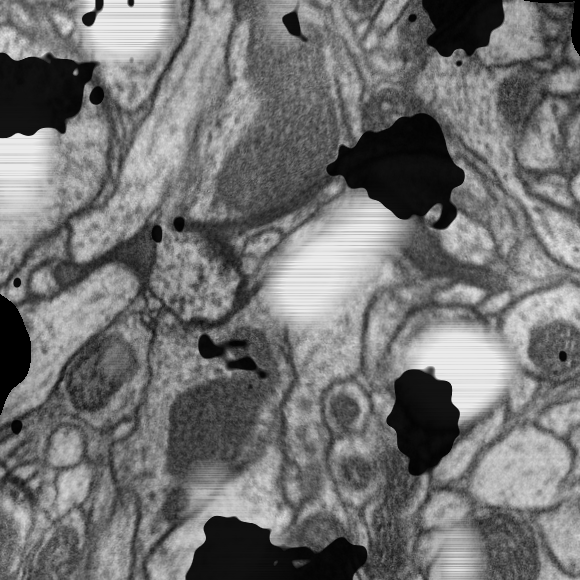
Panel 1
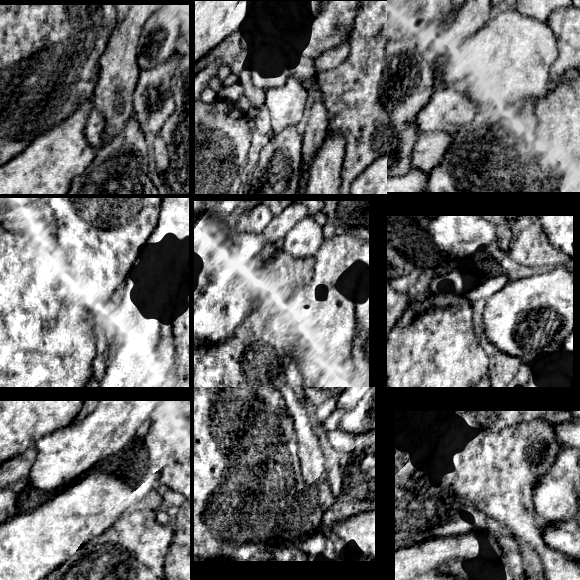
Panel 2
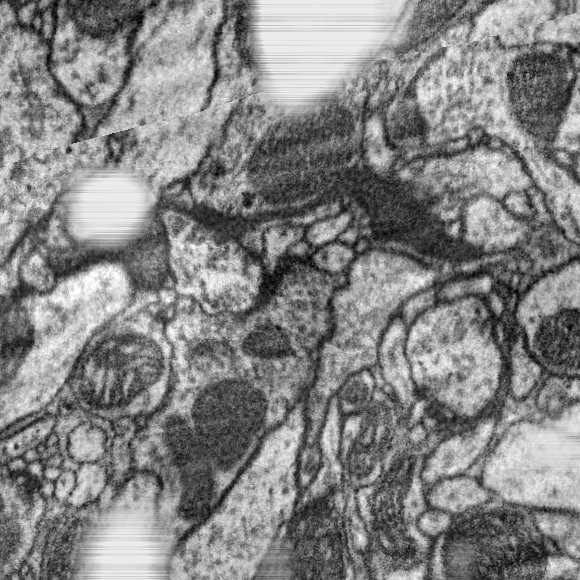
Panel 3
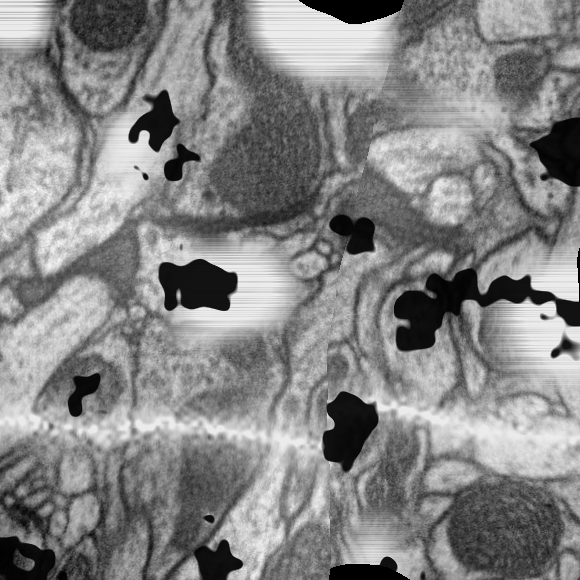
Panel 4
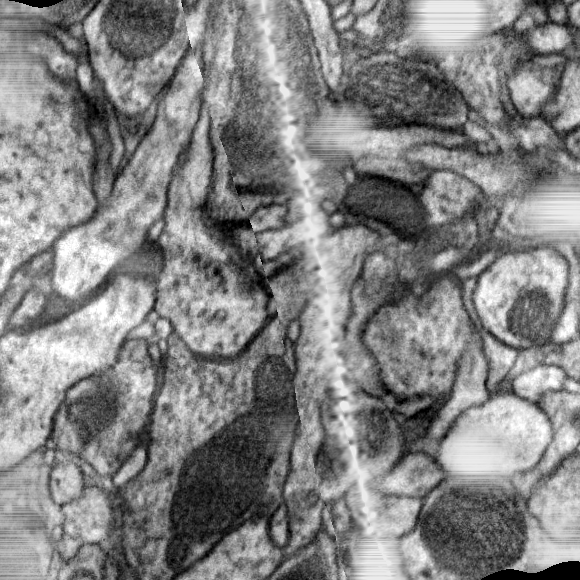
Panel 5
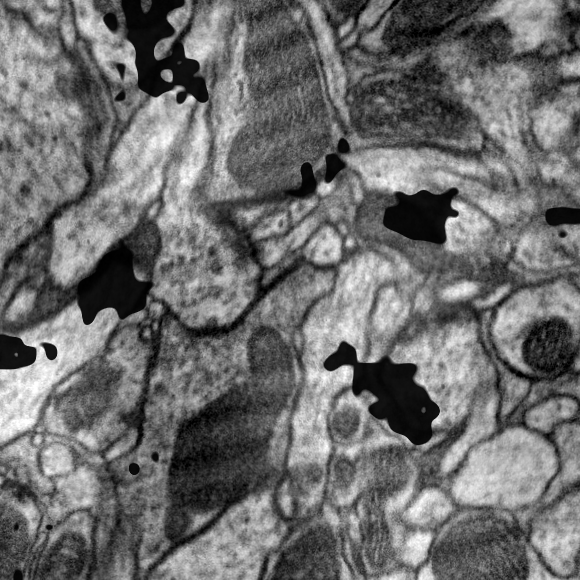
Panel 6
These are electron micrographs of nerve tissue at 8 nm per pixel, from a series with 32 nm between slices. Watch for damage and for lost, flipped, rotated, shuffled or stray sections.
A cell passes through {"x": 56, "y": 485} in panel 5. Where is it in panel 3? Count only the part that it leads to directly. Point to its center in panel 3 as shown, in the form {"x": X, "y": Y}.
{"x": 86, "y": 441}

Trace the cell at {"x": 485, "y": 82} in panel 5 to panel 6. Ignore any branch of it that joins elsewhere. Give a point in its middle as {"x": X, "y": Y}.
{"x": 500, "y": 94}

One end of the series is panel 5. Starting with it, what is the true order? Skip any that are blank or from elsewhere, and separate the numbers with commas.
5, 6, 2, 1, 4, 3

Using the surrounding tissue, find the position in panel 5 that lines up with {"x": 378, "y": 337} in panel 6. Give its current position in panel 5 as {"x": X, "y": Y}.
{"x": 364, "y": 300}

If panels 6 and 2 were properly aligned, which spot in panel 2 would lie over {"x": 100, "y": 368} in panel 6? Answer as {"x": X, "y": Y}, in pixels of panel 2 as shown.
{"x": 104, "y": 549}

